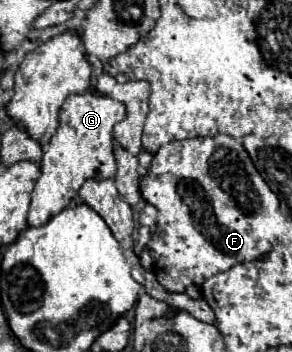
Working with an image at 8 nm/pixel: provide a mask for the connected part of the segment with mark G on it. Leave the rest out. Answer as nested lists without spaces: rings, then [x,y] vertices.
[[[94,92],[74,94],[62,102],[58,114],[58,132],[44,148],[44,156],[40,160],[40,180],[32,190],[30,210],[26,216],[30,226],[44,226],[52,216],[64,210],[86,180],[116,176],[116,162],[112,156],[112,128],[124,118],[124,112],[124,104],[112,98],[100,98]]]

